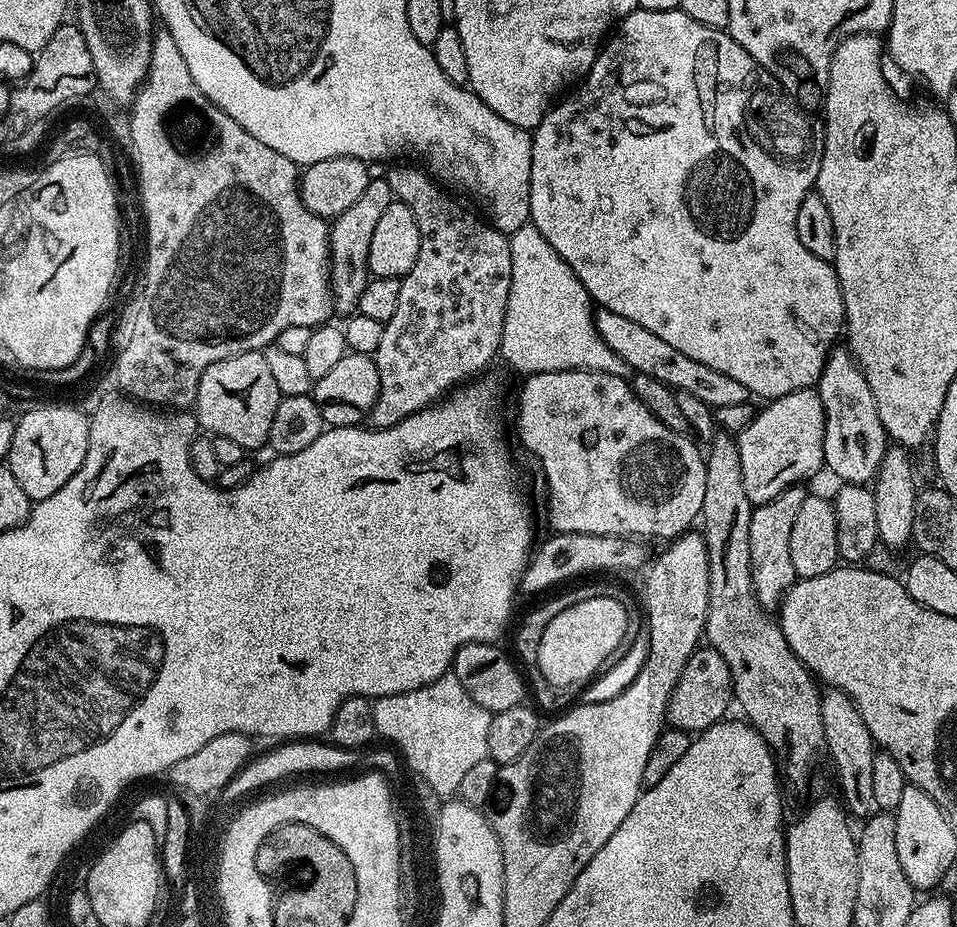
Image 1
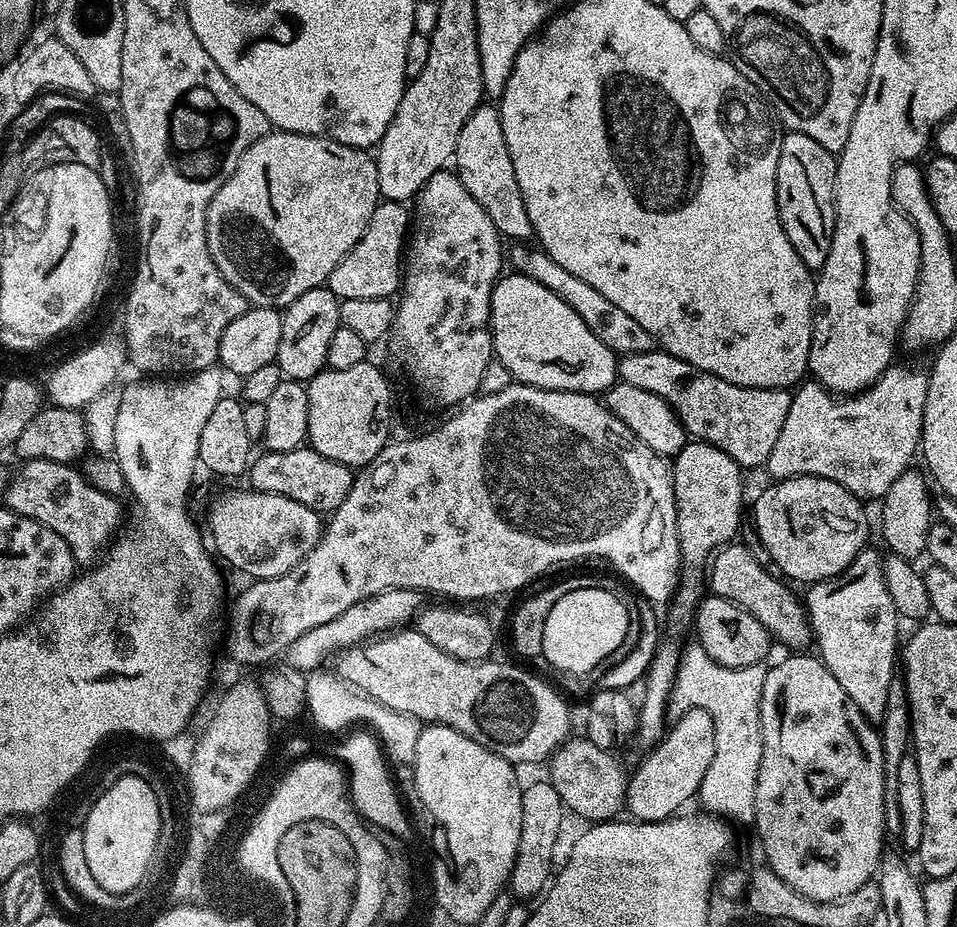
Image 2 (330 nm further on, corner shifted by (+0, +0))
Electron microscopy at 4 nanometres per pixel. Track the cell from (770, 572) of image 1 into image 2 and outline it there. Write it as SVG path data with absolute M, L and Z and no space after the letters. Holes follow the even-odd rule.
M893 363L863 392L851 396L836 395L821 384L808 382L804 393L792 392L792 407L786 410L786 422L782 422L784 435L774 442L766 471L773 481L789 480L795 476L817 476L838 482L861 502L883 497L884 492L894 486L894 481L909 471L912 455L921 447L920 435L924 429L924 407L928 389L928 372L911 368L908 364Z

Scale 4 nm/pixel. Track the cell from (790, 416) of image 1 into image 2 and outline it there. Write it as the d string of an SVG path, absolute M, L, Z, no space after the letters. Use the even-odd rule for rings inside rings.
M663 350L630 354L618 364L618 376L630 386L660 395L673 411L689 437L718 446L741 469L767 465L774 442L784 435L782 422L792 407L792 392L782 388L743 388L706 374Z

